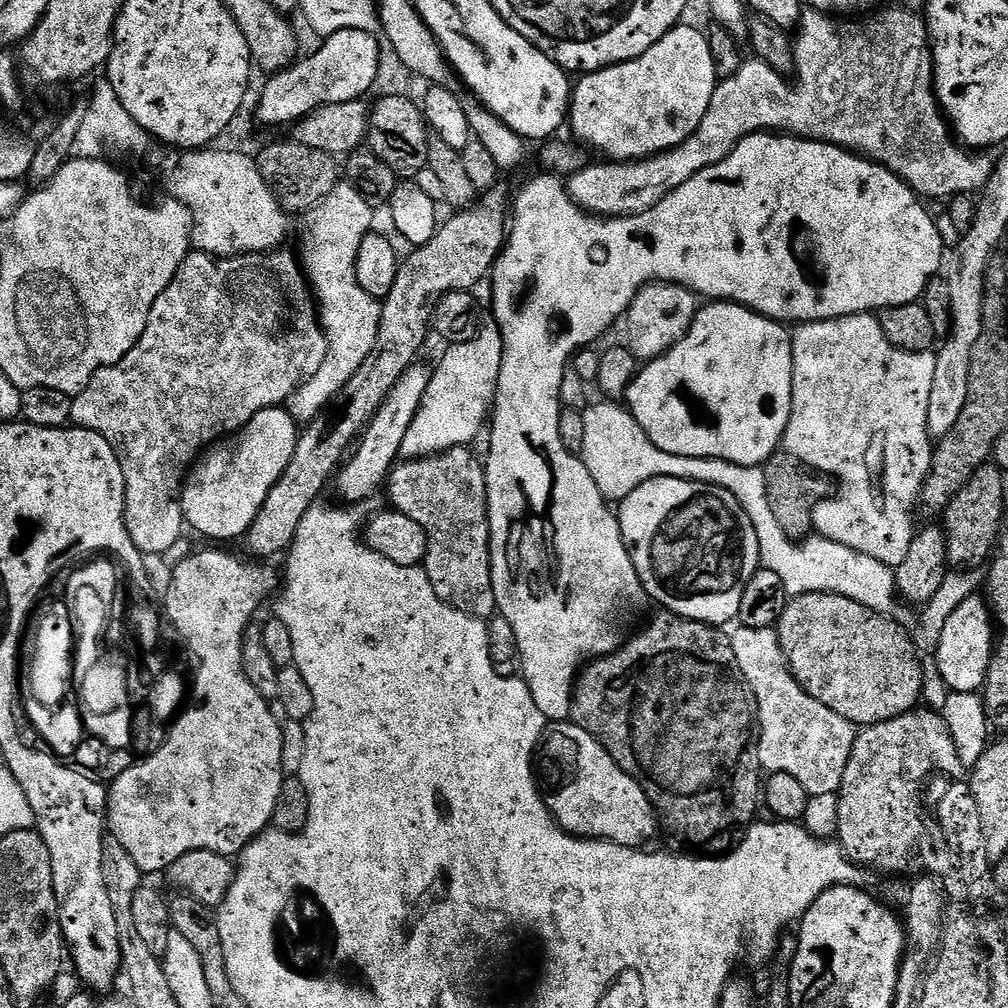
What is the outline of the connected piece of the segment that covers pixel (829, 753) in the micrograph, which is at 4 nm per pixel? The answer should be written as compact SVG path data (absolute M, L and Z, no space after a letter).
M771 627L737 629L730 639L736 664L752 691L758 713L759 767L768 774L792 774L812 798L839 793L852 747L858 740L857 729L846 718L834 714L830 706L822 706L822 702L806 694L789 670L780 638Z

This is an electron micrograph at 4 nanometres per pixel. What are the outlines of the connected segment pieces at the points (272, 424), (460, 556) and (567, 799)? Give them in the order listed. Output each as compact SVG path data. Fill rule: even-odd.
M287 407L263 408L250 418L247 425L238 432L233 432L205 447L198 459L187 469L180 489L180 510L184 514L184 523L189 529L209 536L209 541L232 540L243 537L248 527L254 522L266 494L278 482L286 470L290 458L296 449L298 421L288 413Z
M468 446L445 448L429 456L401 459L386 477L386 489L392 499L391 507L422 526L426 536L422 567L430 578L430 586L434 586L434 594L466 614L488 618L497 611L488 546L488 491L481 457L472 450Z
M552 722L545 727L534 753L534 775L544 797L544 805L557 824L574 836L610 840L627 848L639 848L647 845L647 840L658 832L656 810L646 798L642 786L620 769L618 762L610 758L608 751L587 730L574 723Z

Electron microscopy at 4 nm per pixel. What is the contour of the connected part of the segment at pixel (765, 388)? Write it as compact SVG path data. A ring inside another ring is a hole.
M708 302L705 305L672 348L647 361L633 375L626 391L627 407L650 442L667 454L722 459L745 467L763 465L781 447L792 405L789 329L740 304Z

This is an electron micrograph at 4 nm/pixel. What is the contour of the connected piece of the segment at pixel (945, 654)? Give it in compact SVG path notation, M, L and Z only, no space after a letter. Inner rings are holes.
M970 595L946 620L941 640L934 653L936 669L942 674L948 689L954 692L979 693L984 687L993 647L994 617L988 611L987 603L979 595Z

